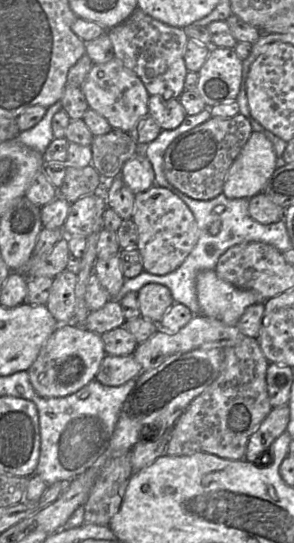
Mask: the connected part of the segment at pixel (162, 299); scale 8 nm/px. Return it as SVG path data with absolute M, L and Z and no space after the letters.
M158 283L144 285L137 295L141 316L158 325L175 303L171 291L165 285Z

